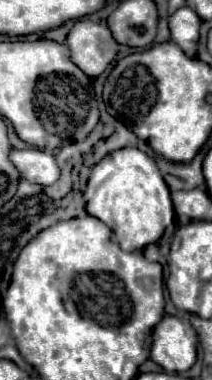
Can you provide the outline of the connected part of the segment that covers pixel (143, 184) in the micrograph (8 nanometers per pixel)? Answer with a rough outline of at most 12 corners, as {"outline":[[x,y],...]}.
{"outline":[[121,148],[91,170],[87,212],[123,250],[174,222],[153,158]]}

